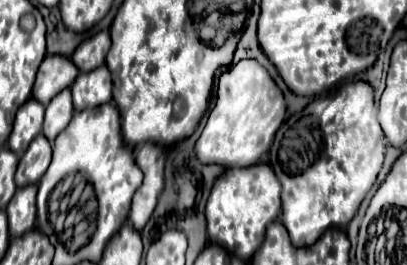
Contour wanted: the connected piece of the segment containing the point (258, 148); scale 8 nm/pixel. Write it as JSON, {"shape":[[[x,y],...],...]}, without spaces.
{"shape":[[[243,59],[227,67],[219,77],[215,107],[211,109],[203,133],[193,147],[195,157],[205,165],[221,165],[225,169],[251,167],[259,163],[261,155],[269,149],[273,135],[285,121],[285,113],[285,97],[267,69],[255,59]]]}

